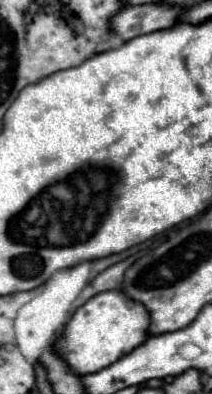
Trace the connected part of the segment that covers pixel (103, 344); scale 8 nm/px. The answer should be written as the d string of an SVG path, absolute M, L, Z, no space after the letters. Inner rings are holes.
M107 290L93 296L73 314L63 338L57 342L59 352L69 362L75 374L95 374L111 362L127 356L139 342L147 342L147 310L139 302L131 302L121 290Z

